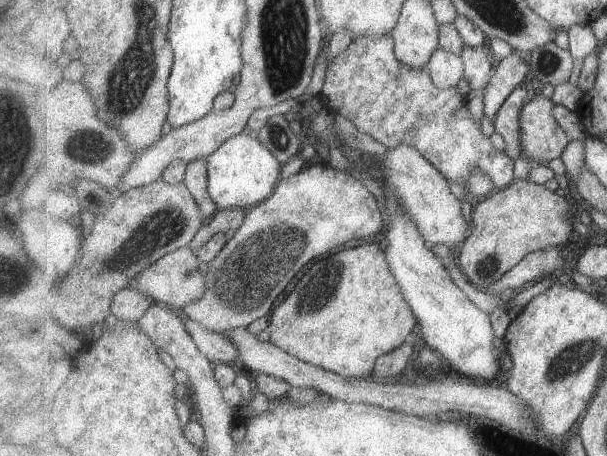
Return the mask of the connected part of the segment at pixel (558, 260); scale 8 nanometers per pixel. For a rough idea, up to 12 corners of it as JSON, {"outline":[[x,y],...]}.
{"outline":[[563,246],[529,253],[486,292],[498,297],[562,268]]}

